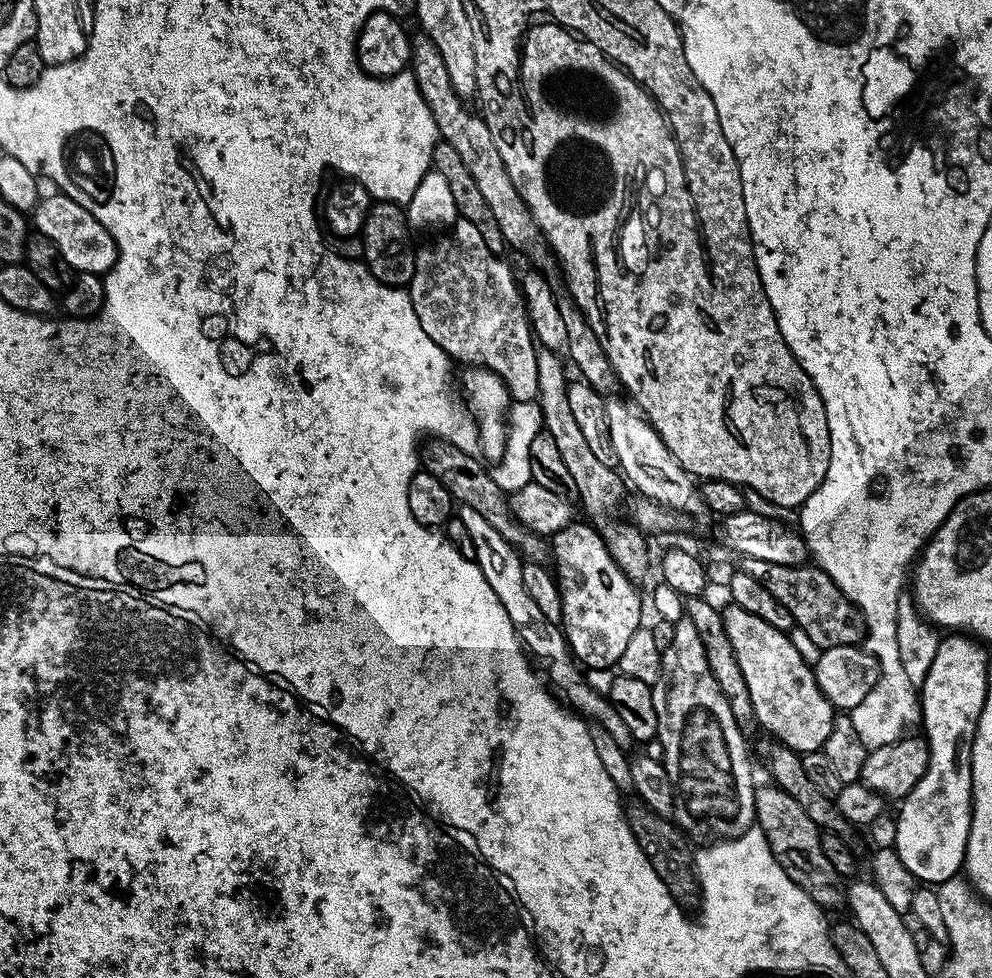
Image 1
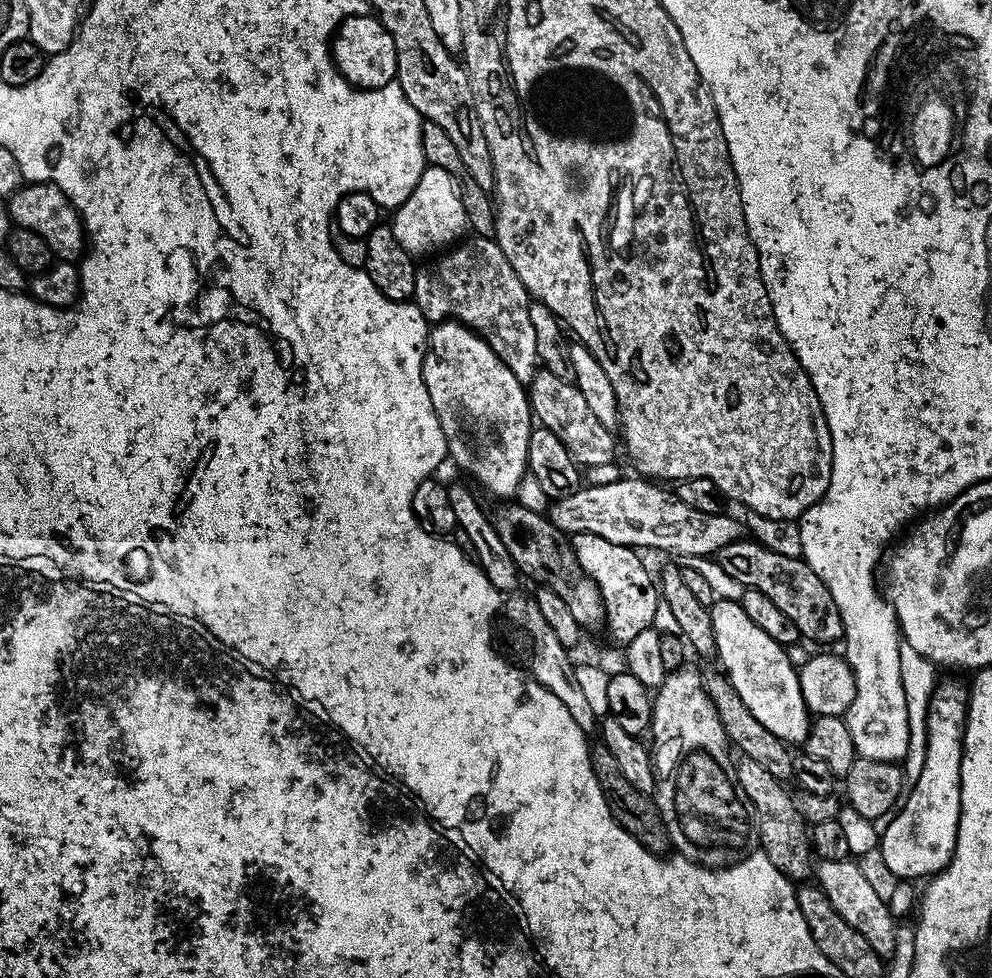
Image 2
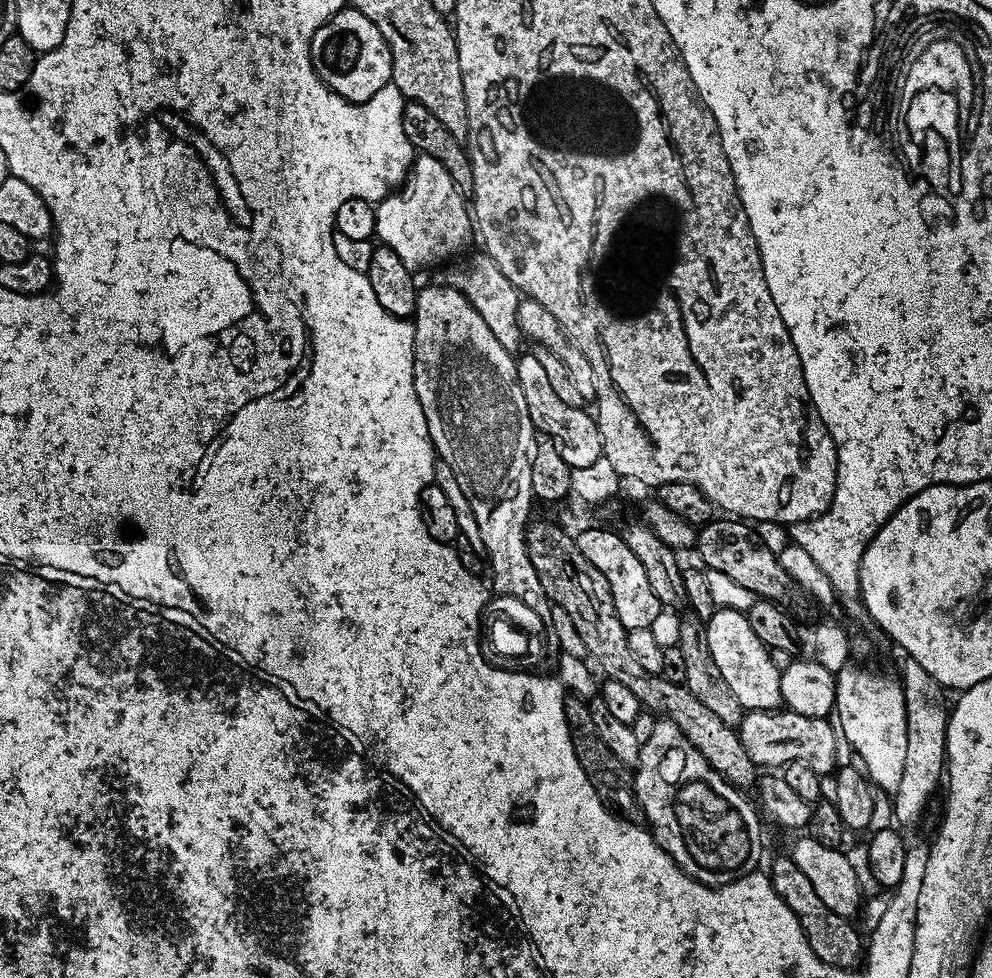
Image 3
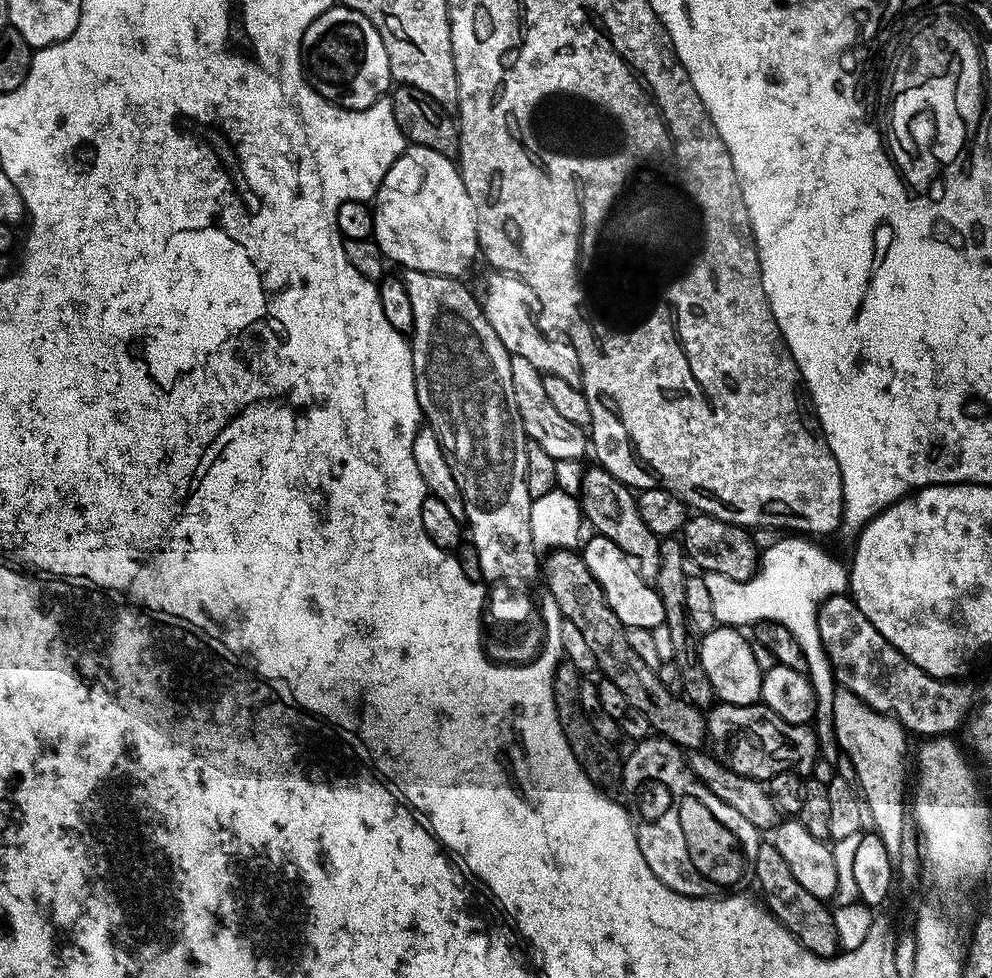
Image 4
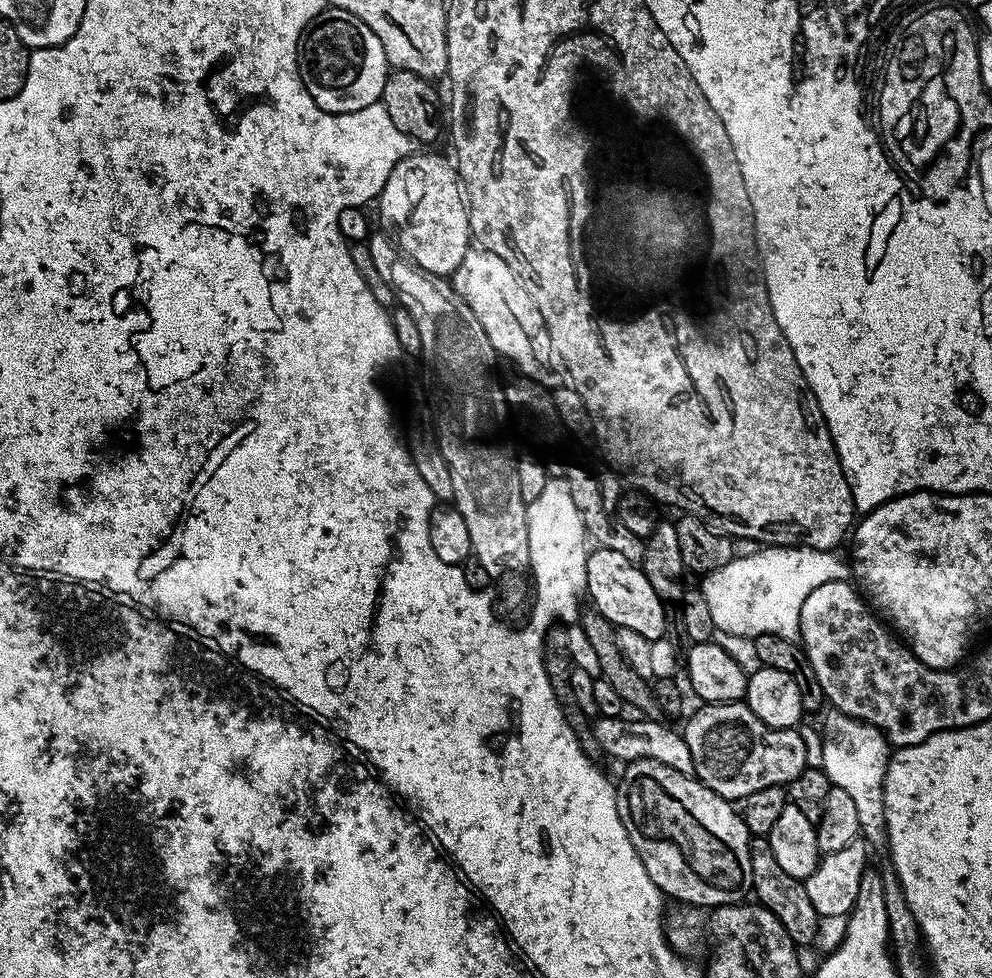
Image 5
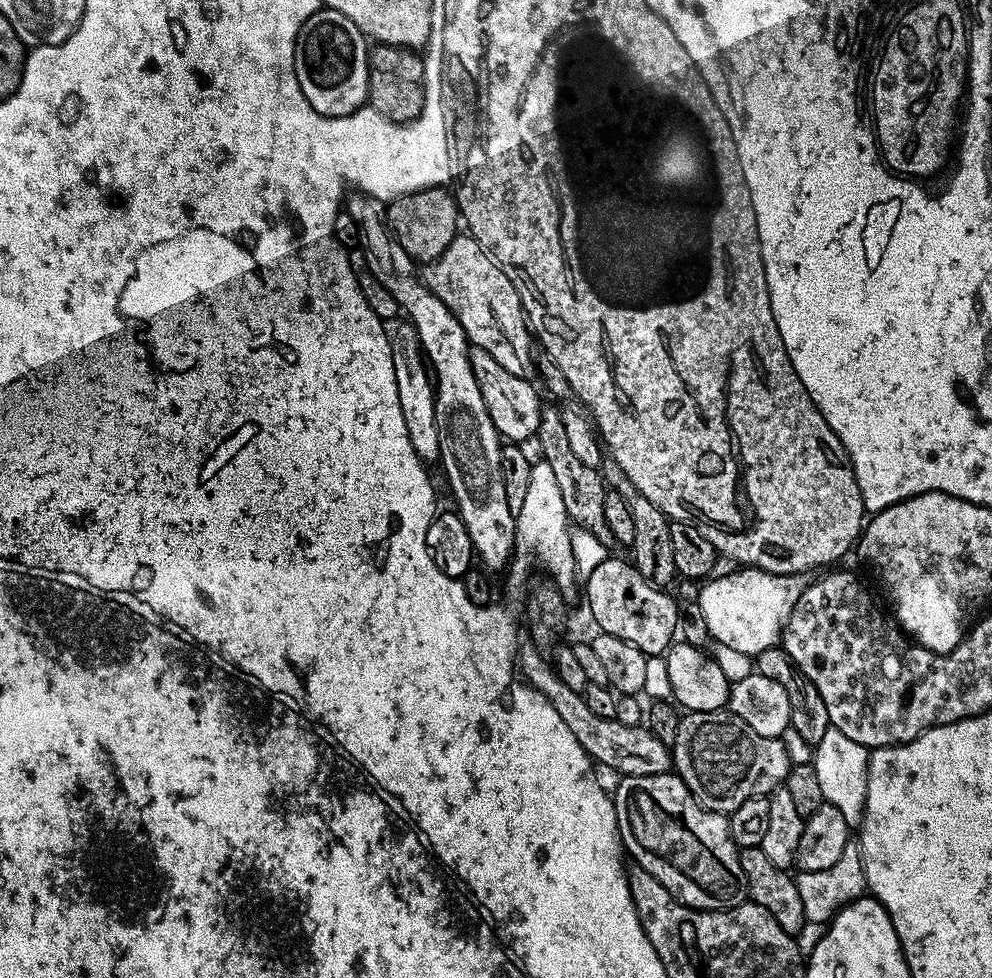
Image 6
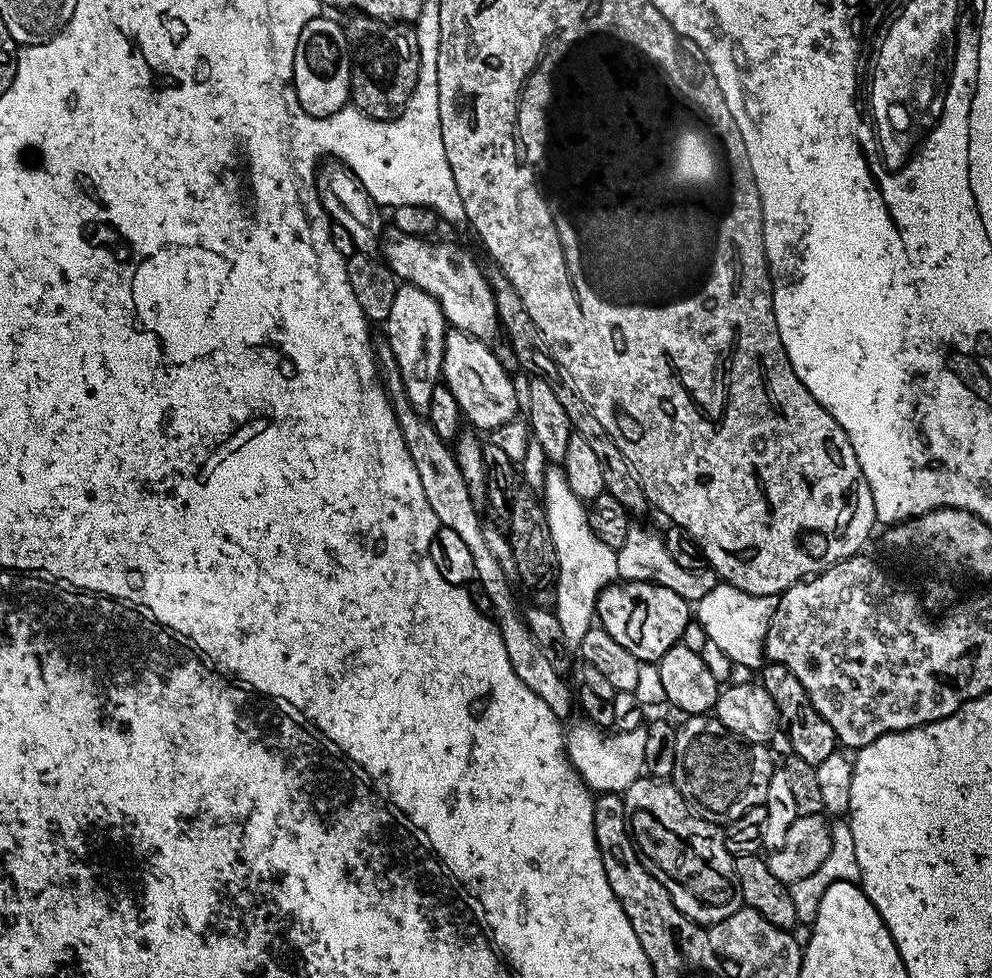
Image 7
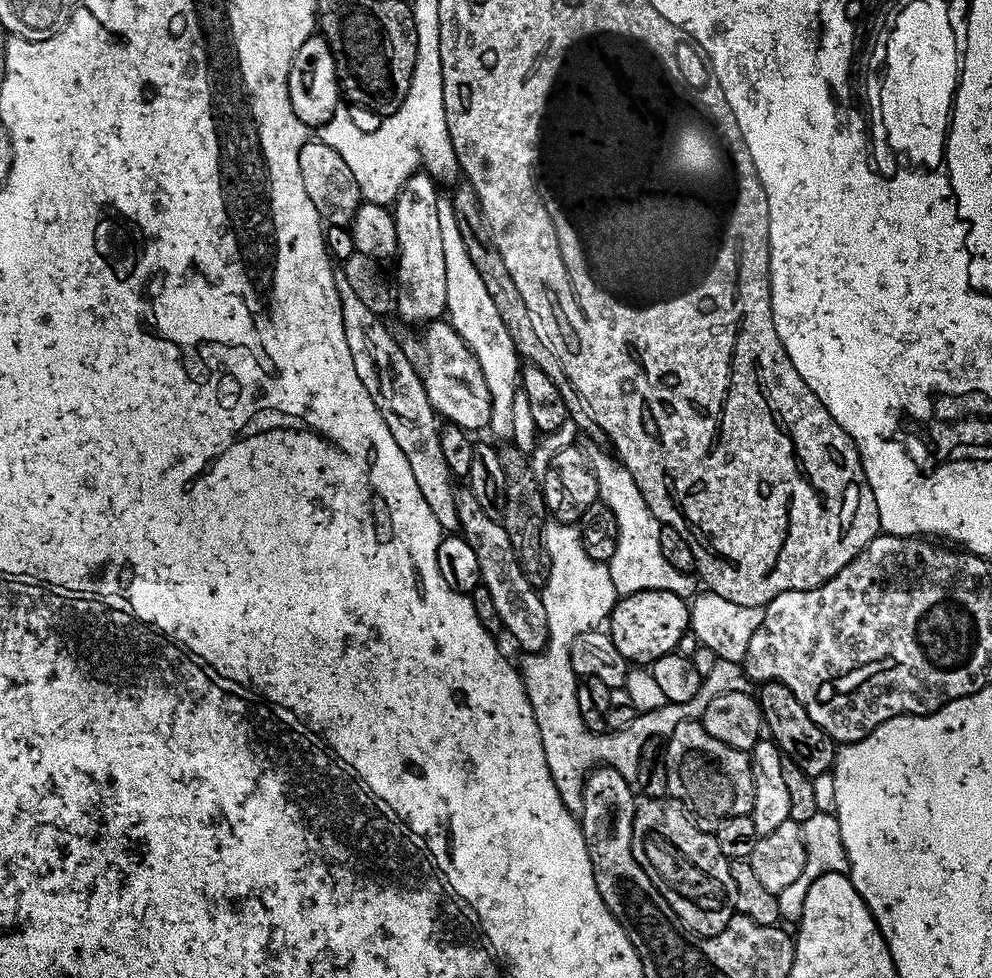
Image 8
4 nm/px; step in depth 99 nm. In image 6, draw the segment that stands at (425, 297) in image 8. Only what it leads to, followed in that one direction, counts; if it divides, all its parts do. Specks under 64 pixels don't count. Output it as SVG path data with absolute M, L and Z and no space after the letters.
M404 322L397 332L391 333L390 339L394 358L394 382L398 382L398 406L402 406L402 418L406 418L406 434L410 434L410 446L414 446L420 460L439 461L440 439L436 417L436 390L416 329L411 323Z

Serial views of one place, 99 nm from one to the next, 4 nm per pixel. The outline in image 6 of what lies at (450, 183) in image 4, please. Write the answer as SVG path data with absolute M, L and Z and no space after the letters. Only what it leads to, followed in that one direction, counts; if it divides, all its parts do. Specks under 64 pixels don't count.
M443 187L411 192L391 201L386 208L386 223L408 256L418 262L431 262L445 252L460 226L455 197Z

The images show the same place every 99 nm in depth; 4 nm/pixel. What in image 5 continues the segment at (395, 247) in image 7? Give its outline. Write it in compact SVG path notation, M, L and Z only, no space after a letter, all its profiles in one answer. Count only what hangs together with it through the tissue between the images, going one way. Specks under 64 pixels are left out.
M476 246L468 251L462 259L461 265L450 275L452 289L474 310L474 318L482 322L482 330L486 330L486 338L490 338L490 346L497 357L513 360L521 368L527 379L535 380L551 390L563 385L565 369L560 366L548 368L548 352L553 351L552 339L548 337L548 331L544 328L544 319L538 310L538 306L530 298L526 286L498 258L496 252L485 252L483 248Z

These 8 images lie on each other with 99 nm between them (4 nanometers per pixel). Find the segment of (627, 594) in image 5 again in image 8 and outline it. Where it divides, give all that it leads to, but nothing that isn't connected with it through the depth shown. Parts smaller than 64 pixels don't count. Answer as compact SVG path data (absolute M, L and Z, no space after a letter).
M658 589L621 595L612 607L611 624L612 641L624 659L640 666L648 666L663 655L676 652L676 643L690 628L690 604L677 594Z

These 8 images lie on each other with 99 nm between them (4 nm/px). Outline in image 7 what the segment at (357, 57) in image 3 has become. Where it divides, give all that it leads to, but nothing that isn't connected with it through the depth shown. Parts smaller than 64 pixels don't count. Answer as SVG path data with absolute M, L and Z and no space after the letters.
M316 16L302 26L302 34L298 34L298 50L294 50L292 85L302 110L314 117L332 117L335 111L349 103L352 91L352 53L348 33L343 23L327 20L326 16Z

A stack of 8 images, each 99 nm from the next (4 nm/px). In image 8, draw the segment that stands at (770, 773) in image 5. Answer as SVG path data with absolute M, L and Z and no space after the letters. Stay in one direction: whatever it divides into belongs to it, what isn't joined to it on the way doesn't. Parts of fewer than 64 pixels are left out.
M700 720L678 722L667 737L665 754L668 771L668 796L679 800L697 821L719 822L747 816L754 802L752 758L747 751L735 749L708 734Z

